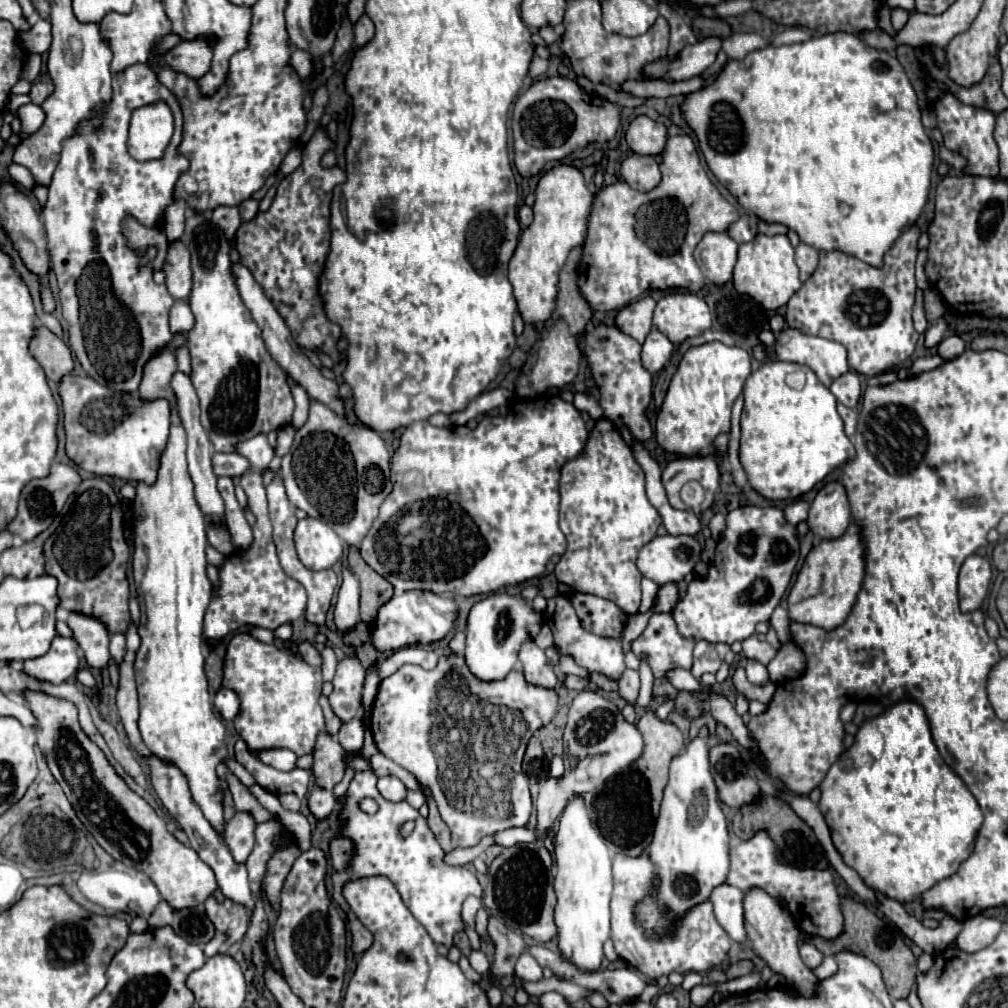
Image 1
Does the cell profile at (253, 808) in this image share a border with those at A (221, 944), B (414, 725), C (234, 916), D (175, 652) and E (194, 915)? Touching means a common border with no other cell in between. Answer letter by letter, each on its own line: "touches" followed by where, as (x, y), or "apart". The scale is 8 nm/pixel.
A: apart
B: apart
C: apart
D: touches (235, 775)
E: apart

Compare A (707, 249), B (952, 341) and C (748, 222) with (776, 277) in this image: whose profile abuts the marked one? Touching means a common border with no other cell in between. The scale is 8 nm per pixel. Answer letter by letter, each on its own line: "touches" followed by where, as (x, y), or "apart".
A: touches (735, 263)
B: apart
C: touches (750, 240)

